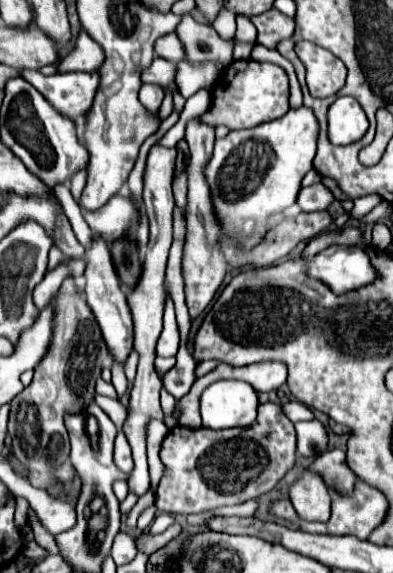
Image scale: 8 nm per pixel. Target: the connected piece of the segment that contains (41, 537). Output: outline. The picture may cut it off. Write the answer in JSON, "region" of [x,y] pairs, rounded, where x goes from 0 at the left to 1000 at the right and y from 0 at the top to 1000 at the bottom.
{"region":[[[81,888],[71,892],[71,902],[76,902],[76,909],[81,909],[87,944],[92,944],[107,958],[117,958],[127,969],[148,965],[148,955],[142,955],[142,948],[137,948],[137,934],[132,934],[132,930],[122,930],[122,927],[117,927],[97,909],[92,909],[92,902],[87,902],[87,892],[81,892]]]}

